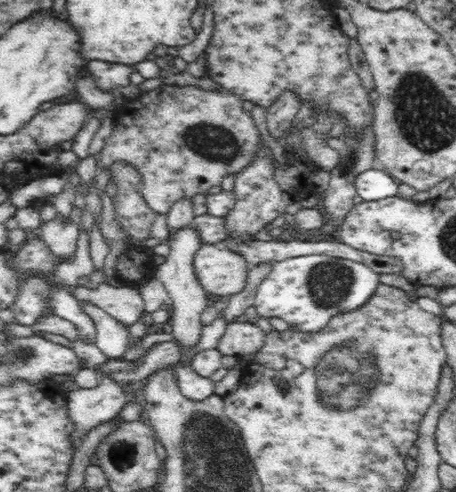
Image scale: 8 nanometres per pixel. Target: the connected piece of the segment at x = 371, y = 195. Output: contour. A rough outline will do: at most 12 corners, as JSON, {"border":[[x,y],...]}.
{"border":[[380,167],[358,173],[364,201],[398,196],[398,185]]}

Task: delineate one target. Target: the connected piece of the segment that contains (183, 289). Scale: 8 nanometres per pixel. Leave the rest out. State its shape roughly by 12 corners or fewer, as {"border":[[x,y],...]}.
{"border":[[179,228],[154,278],[170,295],[172,340],[184,357],[198,346],[207,308],[194,254],[203,242]]}

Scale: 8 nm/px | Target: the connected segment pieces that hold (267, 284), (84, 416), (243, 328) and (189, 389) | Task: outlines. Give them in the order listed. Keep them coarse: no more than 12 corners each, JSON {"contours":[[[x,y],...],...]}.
{"contours":[[[345,258],[273,261],[255,314],[317,333],[379,274]],[[102,373],[96,388],[67,393],[72,449],[120,414],[122,385]],[[256,323],[227,324],[217,350],[240,359],[262,349]],[[191,363],[174,368],[186,399],[214,395],[214,382],[194,372]]]}

